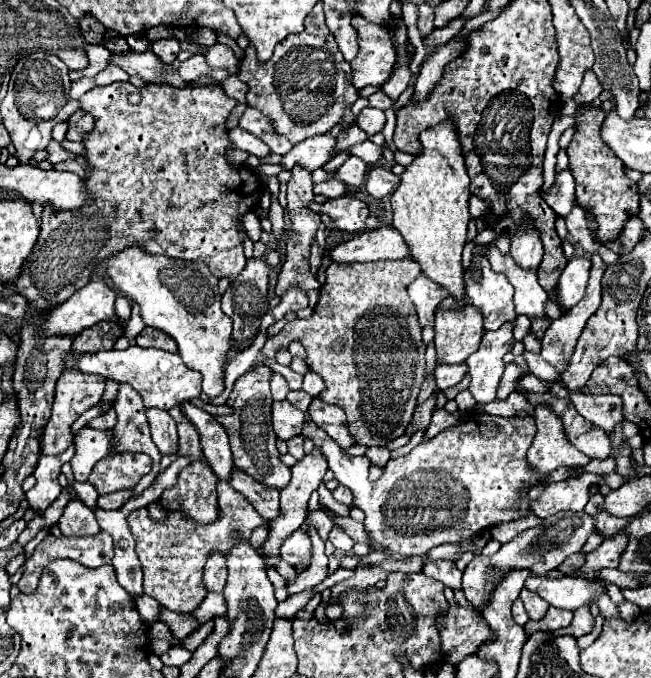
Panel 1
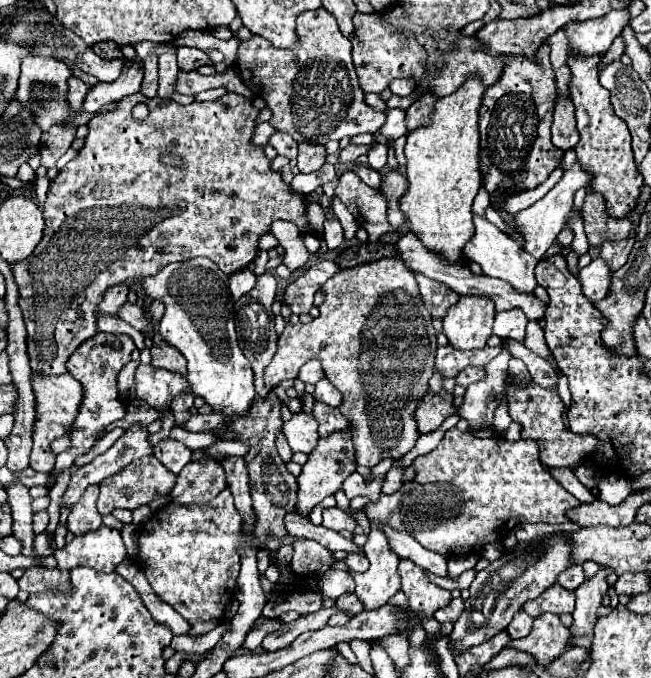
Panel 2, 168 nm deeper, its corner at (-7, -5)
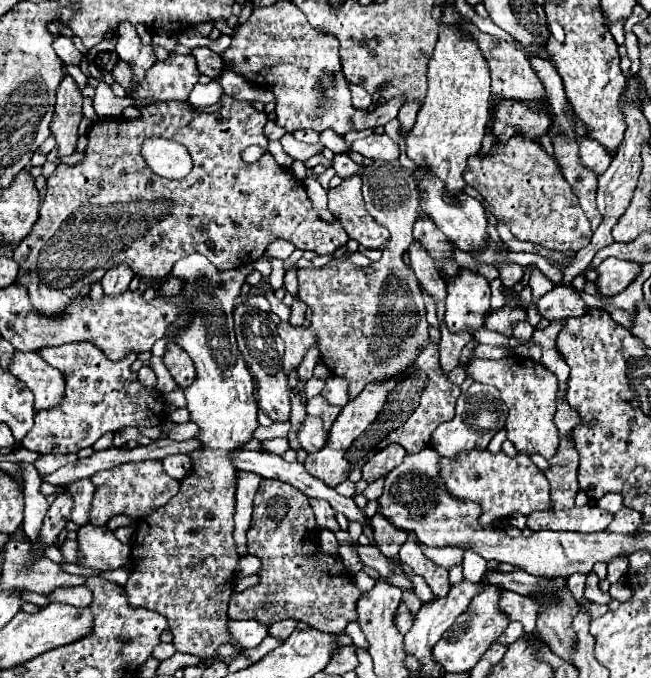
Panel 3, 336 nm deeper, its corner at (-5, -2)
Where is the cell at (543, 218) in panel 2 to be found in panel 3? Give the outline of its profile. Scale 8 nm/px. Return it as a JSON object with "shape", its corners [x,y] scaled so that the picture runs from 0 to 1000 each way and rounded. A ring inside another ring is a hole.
{"shape":[[[894,204],[888,206],[888,218],[891,218],[891,239],[897,245],[903,245],[906,251],[912,251],[916,257],[925,257],[937,239],[940,239],[940,227],[934,227],[919,209]]]}

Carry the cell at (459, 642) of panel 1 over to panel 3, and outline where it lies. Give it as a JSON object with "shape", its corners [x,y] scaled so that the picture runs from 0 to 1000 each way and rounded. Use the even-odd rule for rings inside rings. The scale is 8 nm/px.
{"shape":[[[633,847],[630,850],[633,853],[633,864],[636,864],[636,873],[639,873],[639,879],[645,882],[645,888],[648,891],[654,891],[654,888],[664,888],[670,879],[664,876],[664,870],[657,867],[657,861],[645,853],[645,850],[639,850],[639,847]]]}

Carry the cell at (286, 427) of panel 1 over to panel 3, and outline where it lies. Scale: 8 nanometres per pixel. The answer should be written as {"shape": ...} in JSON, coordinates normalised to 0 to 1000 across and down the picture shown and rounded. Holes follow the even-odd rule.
{"shape":[[[470,614],[464,628],[458,631],[458,652],[467,667],[488,667],[501,652],[501,634],[495,631],[492,617]]]}

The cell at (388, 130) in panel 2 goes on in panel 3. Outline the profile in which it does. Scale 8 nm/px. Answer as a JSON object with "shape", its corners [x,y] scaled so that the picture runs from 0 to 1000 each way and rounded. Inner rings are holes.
{"shape":[[[645,150],[621,153],[621,156],[614,159],[614,168],[608,171],[611,180],[614,180],[614,189],[633,192],[633,186],[636,186],[636,180],[639,180],[639,165],[642,165],[642,159],[645,159]]]}

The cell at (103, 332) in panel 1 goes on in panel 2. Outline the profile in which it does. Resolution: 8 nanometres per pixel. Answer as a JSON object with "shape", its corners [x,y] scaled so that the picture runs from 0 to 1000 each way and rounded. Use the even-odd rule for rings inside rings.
{"shape":[[[154,491],[154,494],[132,500],[101,532],[101,544],[114,559],[123,562],[123,568],[129,574],[129,586],[126,586],[120,615],[114,618],[114,624],[104,636],[104,642],[111,647],[111,659],[95,665],[86,674],[83,698],[111,689],[114,677],[120,671],[132,668],[160,642],[160,630],[166,630],[172,621],[187,618],[194,612],[197,597],[194,597],[194,591],[187,591],[184,577],[181,577],[181,550],[200,532],[206,512],[209,509],[197,494],[160,494],[160,491]]]}

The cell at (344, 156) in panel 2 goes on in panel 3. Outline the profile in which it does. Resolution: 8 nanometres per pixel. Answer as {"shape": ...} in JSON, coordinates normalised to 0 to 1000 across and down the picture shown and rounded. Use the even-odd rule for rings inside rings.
{"shape":[[[568,198],[565,204],[547,206],[541,221],[571,236],[608,236],[614,230],[611,215],[593,198]]]}

